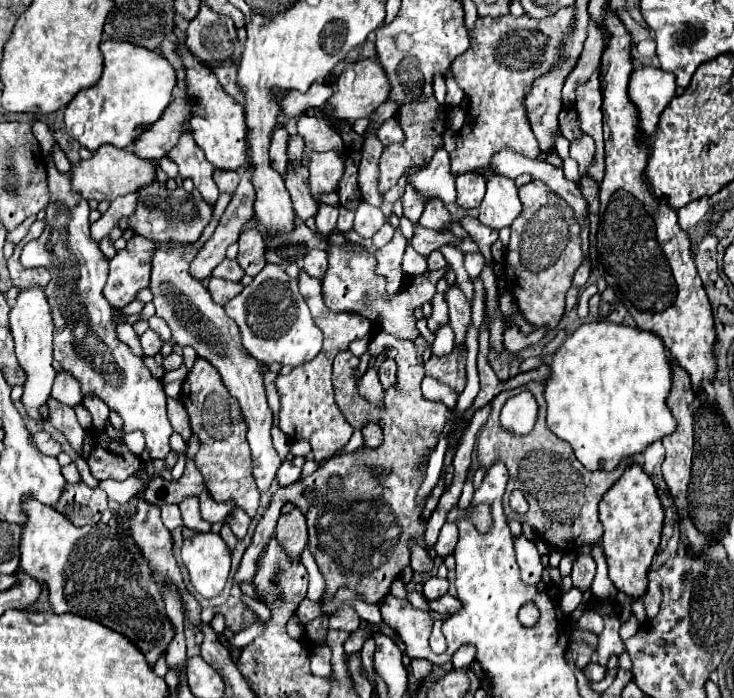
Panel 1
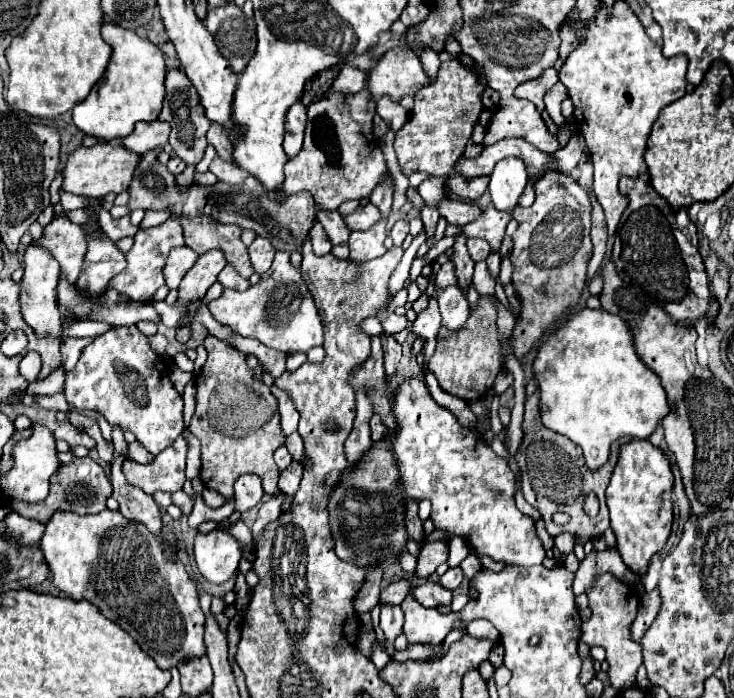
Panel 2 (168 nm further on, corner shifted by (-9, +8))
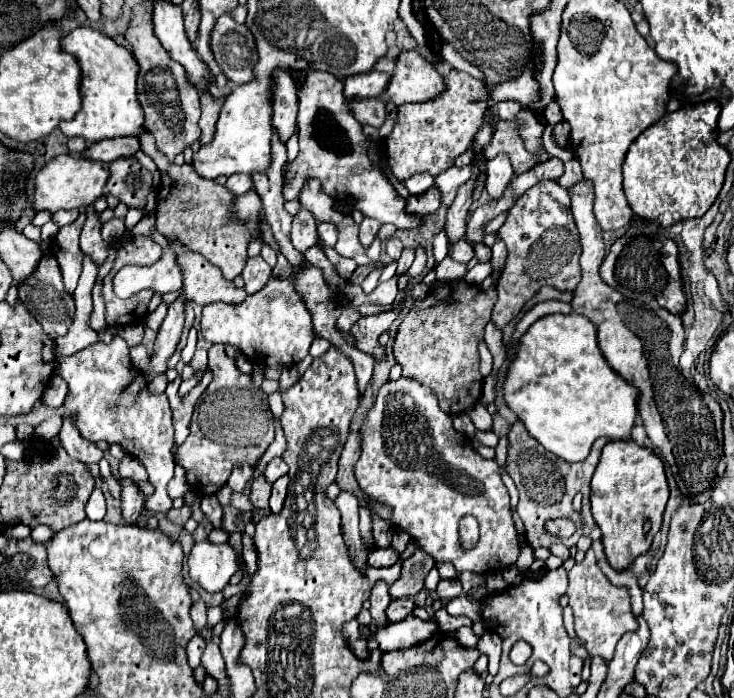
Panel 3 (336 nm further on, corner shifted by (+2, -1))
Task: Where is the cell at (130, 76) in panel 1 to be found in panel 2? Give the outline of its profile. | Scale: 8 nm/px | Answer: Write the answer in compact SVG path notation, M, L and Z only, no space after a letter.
M112 23L102 25L102 37L112 47L112 57L104 77L96 83L90 95L72 109L74 125L86 135L114 141L124 139L134 131L136 121L154 121L160 115L164 101L166 63L164 53L150 41L140 39L128 29Z

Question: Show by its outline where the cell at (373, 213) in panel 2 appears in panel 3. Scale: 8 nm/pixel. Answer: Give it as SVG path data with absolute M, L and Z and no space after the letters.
M319 224L317 226L317 236L319 236L319 246L321 248L335 246L335 240L337 240L335 224Z

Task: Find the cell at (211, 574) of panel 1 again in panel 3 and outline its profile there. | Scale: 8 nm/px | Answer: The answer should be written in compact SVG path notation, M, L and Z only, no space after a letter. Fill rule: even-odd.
M201 542L195 544L189 554L189 576L207 592L221 592L231 576L239 570L237 554L229 544L211 544ZM219 562L221 562L221 578L219 578Z

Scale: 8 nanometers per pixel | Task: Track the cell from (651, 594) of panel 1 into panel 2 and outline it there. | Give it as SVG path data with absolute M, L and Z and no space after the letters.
M656 587L654 591L650 591L650 593L644 593L644 597L642 597L642 601L640 601L638 617L636 617L634 623L632 623L632 639L640 641L640 637L644 635L644 631L646 631L646 629L652 625L652 621L656 619L658 611L660 611L660 603L662 603L662 599L660 599L658 587Z

